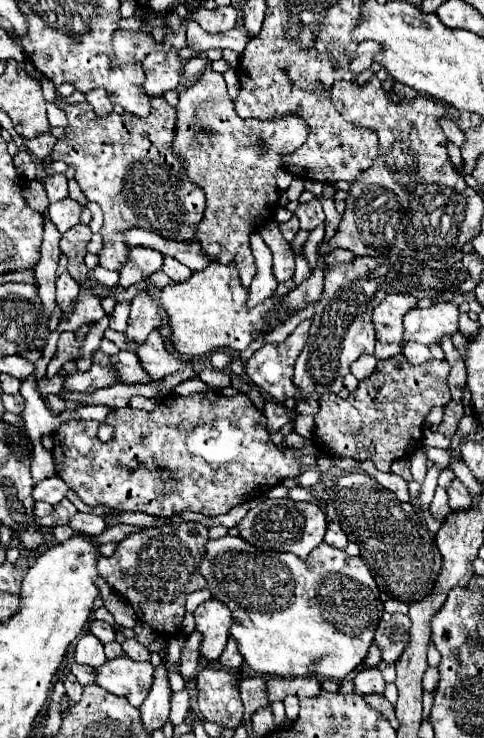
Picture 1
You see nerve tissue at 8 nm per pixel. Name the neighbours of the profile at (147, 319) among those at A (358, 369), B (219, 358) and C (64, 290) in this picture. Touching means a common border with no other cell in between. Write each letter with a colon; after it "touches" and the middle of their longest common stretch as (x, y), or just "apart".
A: apart
B: apart
C: apart

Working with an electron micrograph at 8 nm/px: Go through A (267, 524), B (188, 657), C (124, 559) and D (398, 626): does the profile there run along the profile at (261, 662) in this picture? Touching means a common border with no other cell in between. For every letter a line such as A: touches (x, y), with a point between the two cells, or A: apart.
A: touches (279, 551)
B: apart
C: touches (200, 564)
D: touches (376, 629)

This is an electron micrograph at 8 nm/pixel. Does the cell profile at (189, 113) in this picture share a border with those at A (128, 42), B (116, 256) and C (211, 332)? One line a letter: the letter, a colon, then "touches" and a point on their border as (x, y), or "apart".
A: apart
B: touches (187, 175)
C: touches (228, 264)

